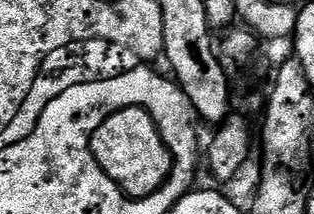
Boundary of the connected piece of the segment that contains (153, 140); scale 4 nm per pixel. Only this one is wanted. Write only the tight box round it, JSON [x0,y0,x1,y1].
[91,108,173,196]

